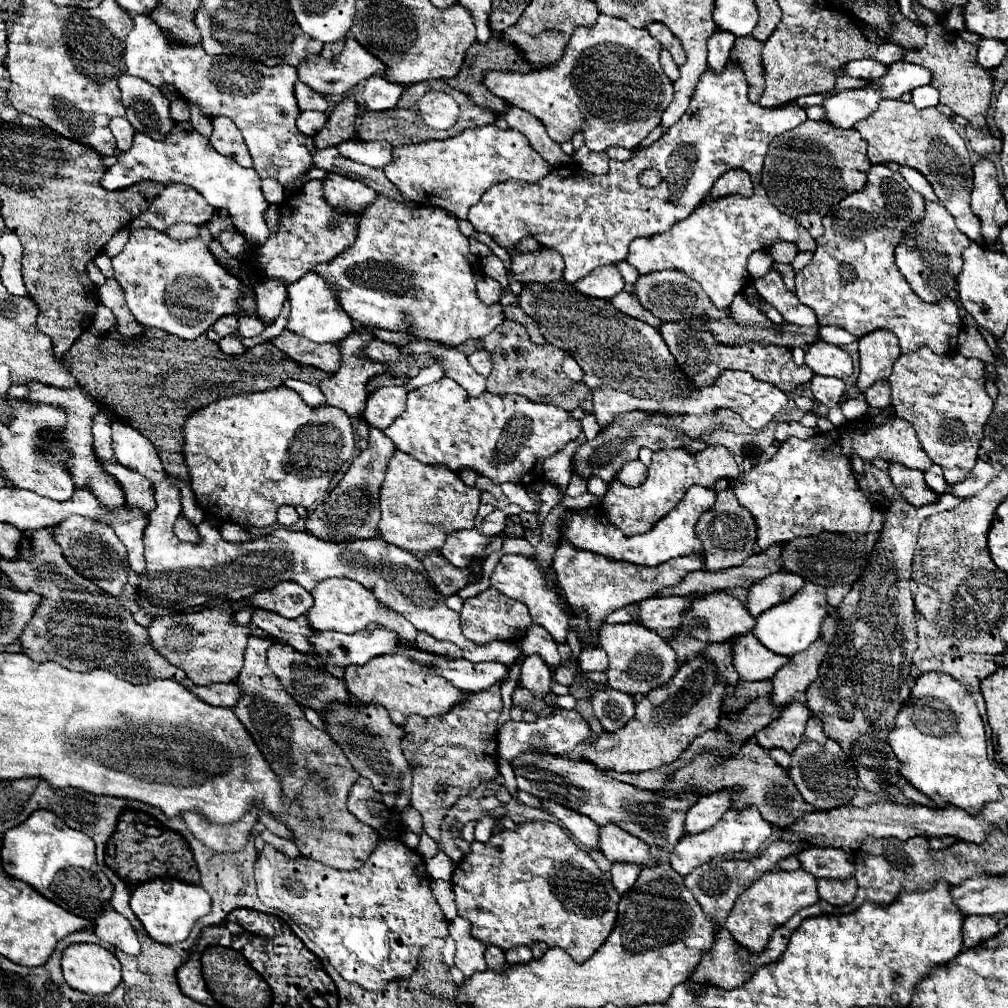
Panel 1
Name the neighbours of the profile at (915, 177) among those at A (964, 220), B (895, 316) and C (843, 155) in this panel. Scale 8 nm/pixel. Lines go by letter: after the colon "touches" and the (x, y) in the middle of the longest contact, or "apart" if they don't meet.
A: touches (925, 177)
B: touches (912, 187)
C: apart

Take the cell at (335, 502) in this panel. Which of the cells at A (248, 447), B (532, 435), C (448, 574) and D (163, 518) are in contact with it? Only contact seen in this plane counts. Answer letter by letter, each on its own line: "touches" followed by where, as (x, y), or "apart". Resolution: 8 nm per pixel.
A: touches (321, 501)
B: touches (389, 439)
C: apart
D: touches (338, 541)

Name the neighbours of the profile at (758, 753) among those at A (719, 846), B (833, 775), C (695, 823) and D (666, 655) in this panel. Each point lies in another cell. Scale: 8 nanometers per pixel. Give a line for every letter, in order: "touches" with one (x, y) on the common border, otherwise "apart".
A: touches (759, 813)
B: touches (798, 791)
C: touches (724, 790)
D: apart

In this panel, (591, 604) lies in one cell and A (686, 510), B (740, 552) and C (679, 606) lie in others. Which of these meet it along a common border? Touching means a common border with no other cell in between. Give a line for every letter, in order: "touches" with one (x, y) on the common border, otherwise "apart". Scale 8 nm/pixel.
A: touches (619, 559)
B: touches (704, 560)
C: touches (644, 599)

